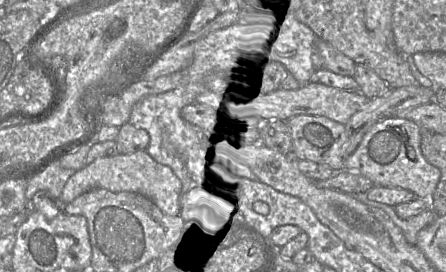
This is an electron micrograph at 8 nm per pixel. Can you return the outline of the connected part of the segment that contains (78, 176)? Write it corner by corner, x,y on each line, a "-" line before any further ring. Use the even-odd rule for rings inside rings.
146,150
128,155
118,154
97,158
89,165
76,171
68,179
60,199
63,203
68,204
78,196
97,188
111,192
138,193
154,202
163,213
170,216
180,215
180,194
182,191
180,179
170,167
156,162

